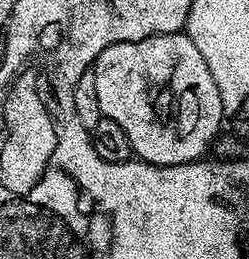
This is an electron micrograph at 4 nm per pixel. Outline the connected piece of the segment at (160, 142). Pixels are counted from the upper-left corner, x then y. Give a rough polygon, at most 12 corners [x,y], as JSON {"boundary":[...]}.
{"boundary":[[187,33],[118,42],[99,113],[154,166],[220,137],[221,92]]}

